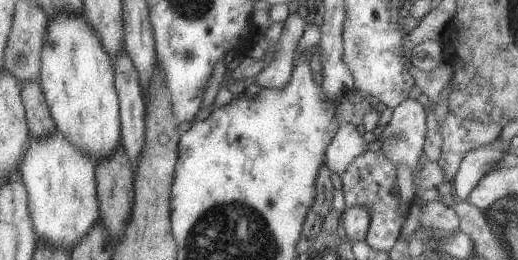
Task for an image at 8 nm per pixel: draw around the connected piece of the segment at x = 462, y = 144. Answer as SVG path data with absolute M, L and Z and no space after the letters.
M449 111L444 116L444 120L438 122L437 127L442 137L442 146L436 164L443 171L448 182L454 177L462 158L470 150L490 144L498 139L501 133L498 124L462 119Z

